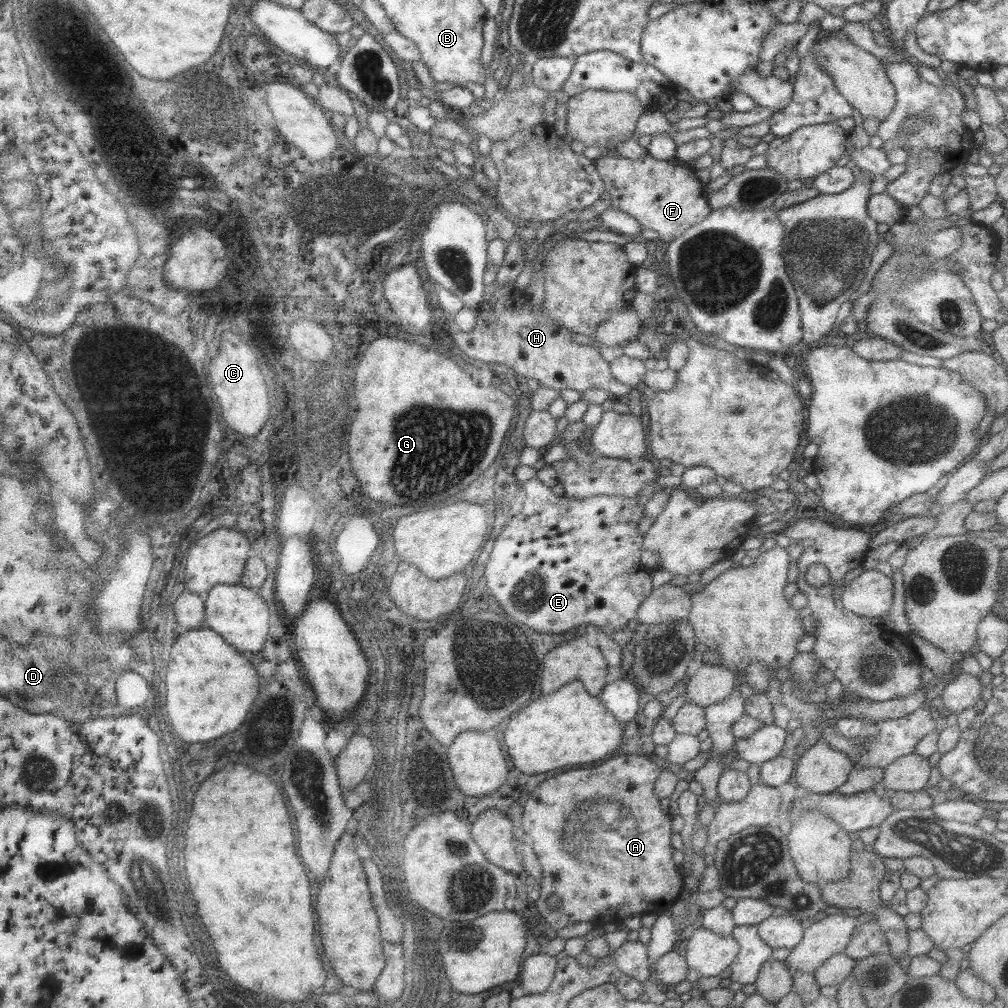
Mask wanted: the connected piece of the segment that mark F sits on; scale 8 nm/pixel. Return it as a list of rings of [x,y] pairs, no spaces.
[[[648,153],[637,160],[615,158],[609,154],[593,161],[604,190],[609,194],[609,207],[632,216],[641,229],[657,232],[657,240],[671,242],[691,225],[703,220],[711,211],[703,183],[696,178],[696,168],[692,163],[683,163],[676,158],[655,160]]]

